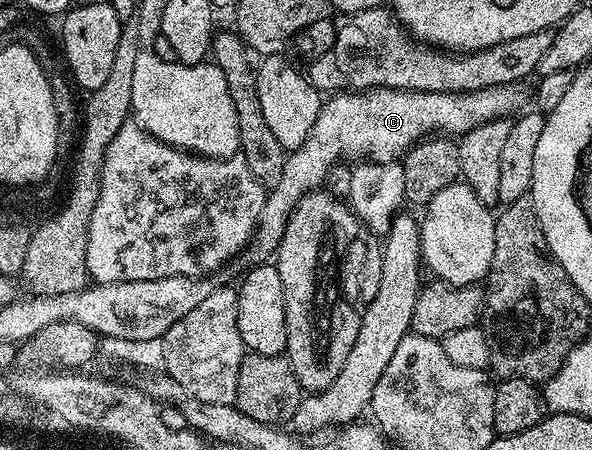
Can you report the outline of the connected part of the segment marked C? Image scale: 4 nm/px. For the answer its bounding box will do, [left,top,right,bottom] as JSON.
[249,81,529,260]

